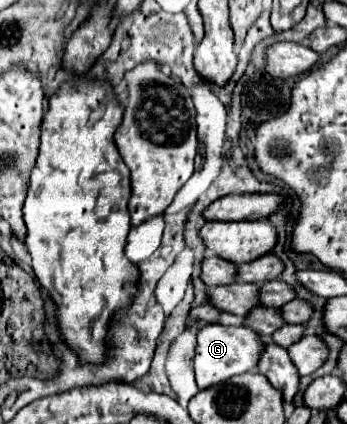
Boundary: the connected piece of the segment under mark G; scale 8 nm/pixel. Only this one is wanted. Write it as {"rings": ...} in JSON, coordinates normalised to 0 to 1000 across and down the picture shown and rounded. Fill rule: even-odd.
{"rings":[[[637,764],[585,769],[568,783],[568,816],[562,816],[562,896],[573,920],[637,906],[683,882],[735,877],[752,835],[758,835],[758,807],[712,769],[637,769]]]}

